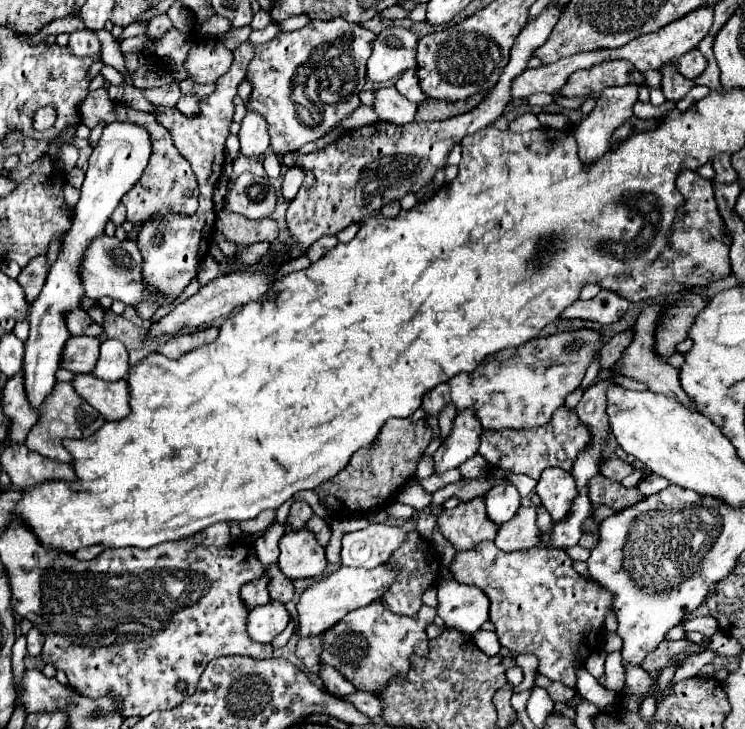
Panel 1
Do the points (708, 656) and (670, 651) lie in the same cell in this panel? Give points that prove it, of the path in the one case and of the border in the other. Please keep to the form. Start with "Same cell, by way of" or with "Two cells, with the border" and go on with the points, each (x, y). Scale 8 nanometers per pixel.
Two cells, with the border (676, 669), (679, 668), (679, 666), (681, 666), (685, 662), (685, 660), (687, 660), (687, 658), (695, 654), (702, 653), (707, 648)

